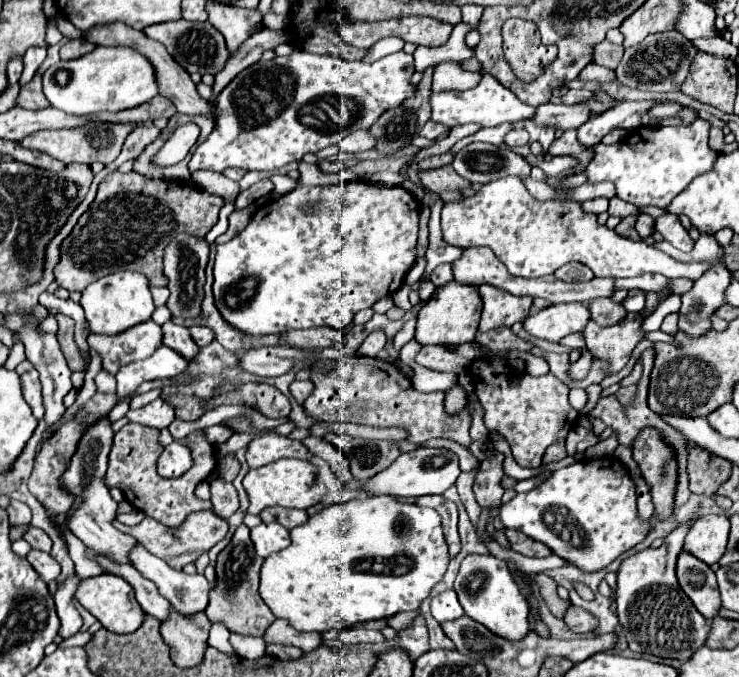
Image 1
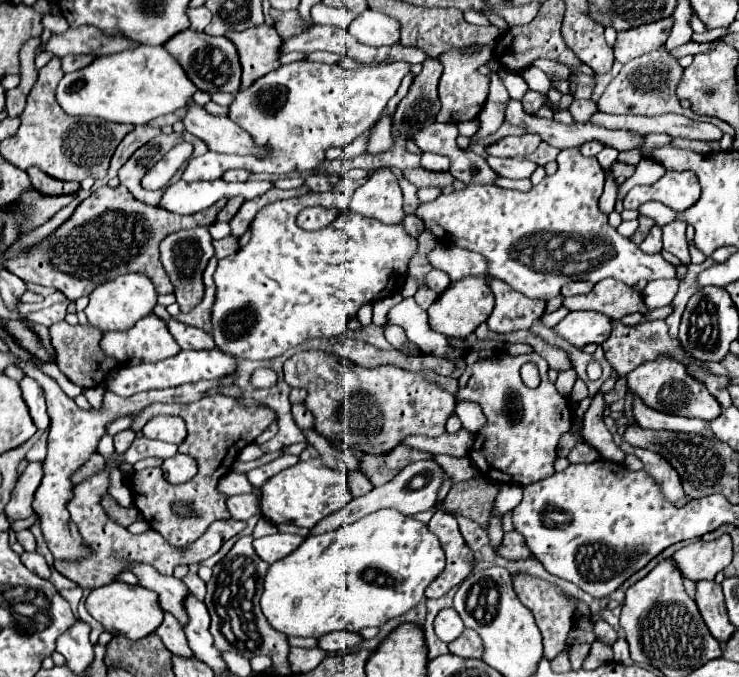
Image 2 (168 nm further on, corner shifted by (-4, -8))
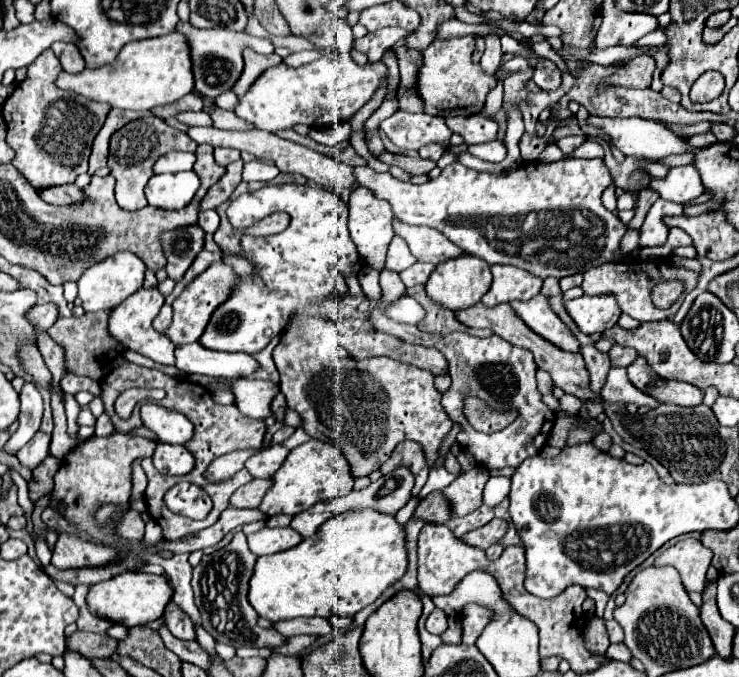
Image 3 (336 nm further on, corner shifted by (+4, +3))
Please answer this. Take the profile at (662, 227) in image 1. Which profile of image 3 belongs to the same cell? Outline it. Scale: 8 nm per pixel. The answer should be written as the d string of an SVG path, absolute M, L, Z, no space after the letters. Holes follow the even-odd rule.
M659 198L651 210L647 212L647 218L643 222L643 226L639 228L641 236L639 236L639 248L649 248L649 246L661 246L667 240L669 228L663 224L663 216L671 214L671 216L679 216L683 214L683 206L663 200Z

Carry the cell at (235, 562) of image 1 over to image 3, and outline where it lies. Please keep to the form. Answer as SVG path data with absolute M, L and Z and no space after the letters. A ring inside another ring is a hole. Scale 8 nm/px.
M237 532L225 548L203 556L201 562L193 568L193 592L195 592L195 604L203 616L203 628L215 638L215 642L231 644L233 648L239 646L255 646L255 648L277 648L287 642L285 636L281 636L275 630L263 630L257 626L257 612L251 608L247 600L249 590L249 578L253 576L255 556L247 548L247 538L243 532Z

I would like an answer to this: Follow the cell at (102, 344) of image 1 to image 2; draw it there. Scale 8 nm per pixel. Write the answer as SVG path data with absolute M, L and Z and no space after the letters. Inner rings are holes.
M157 315L141 319L127 331L105 333L99 345L107 357L119 361L123 367L157 363L181 351L181 347L167 331L165 321L161 321Z

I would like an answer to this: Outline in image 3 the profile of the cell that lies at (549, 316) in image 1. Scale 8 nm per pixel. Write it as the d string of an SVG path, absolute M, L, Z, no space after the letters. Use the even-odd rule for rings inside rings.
M581 296L569 300L567 310L571 318L577 322L581 332L595 334L613 328L623 314L617 306L615 296Z

